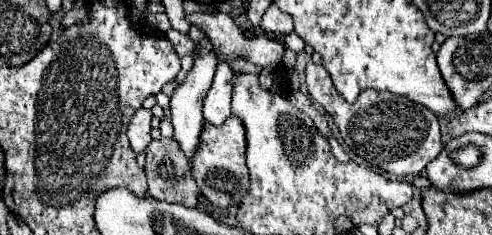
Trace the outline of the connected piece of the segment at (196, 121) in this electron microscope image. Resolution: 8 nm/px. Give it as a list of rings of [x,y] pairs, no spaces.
[[[191,26],[189,36],[195,40],[195,44],[201,44],[203,50],[195,56],[195,64],[189,70],[185,82],[171,96],[171,124],[173,124],[173,130],[175,130],[173,138],[177,140],[181,152],[185,154],[185,158],[191,162],[197,148],[199,148],[199,144],[201,144],[201,130],[203,130],[203,122],[205,122],[205,118],[201,114],[201,106],[203,106],[203,98],[207,96],[209,84],[213,82],[213,74],[215,74],[215,68],[217,68],[217,58],[211,52],[209,42],[203,38],[203,34],[201,34],[201,30],[197,26]]]

